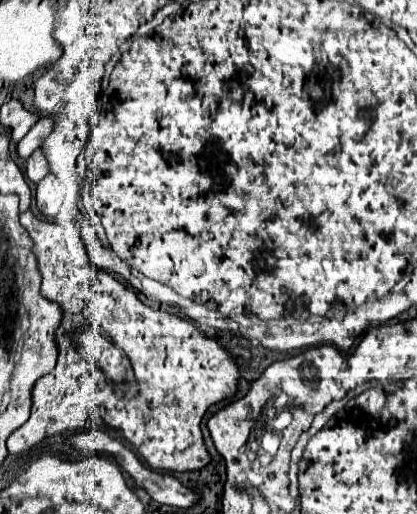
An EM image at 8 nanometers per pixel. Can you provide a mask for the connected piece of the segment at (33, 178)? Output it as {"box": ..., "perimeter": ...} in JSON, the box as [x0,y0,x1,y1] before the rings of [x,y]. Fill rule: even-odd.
{"box":[24,150,48,182],"perimeter":[[[36,150],[36,152],[32,152],[30,158],[26,158],[24,172],[26,172],[26,178],[30,182],[38,182],[48,174],[48,162],[46,162],[42,150]]]}

